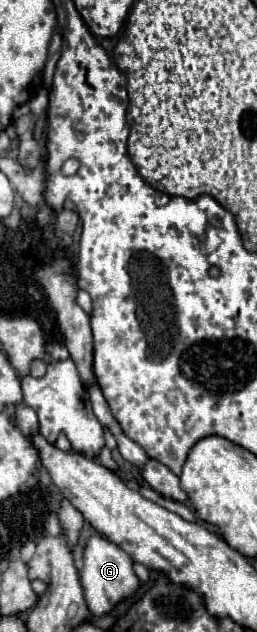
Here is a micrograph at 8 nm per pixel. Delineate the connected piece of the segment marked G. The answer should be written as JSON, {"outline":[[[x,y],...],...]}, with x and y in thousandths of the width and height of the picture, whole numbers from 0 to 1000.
{"outline":[[[362,845],[339,854],[339,864],[323,870],[323,899],[315,899],[315,927],[331,927],[331,953],[362,975],[416,972],[455,953],[510,943],[533,927],[541,915],[518,905],[518,886],[510,880],[440,861],[432,854],[401,851],[393,845]]]}

